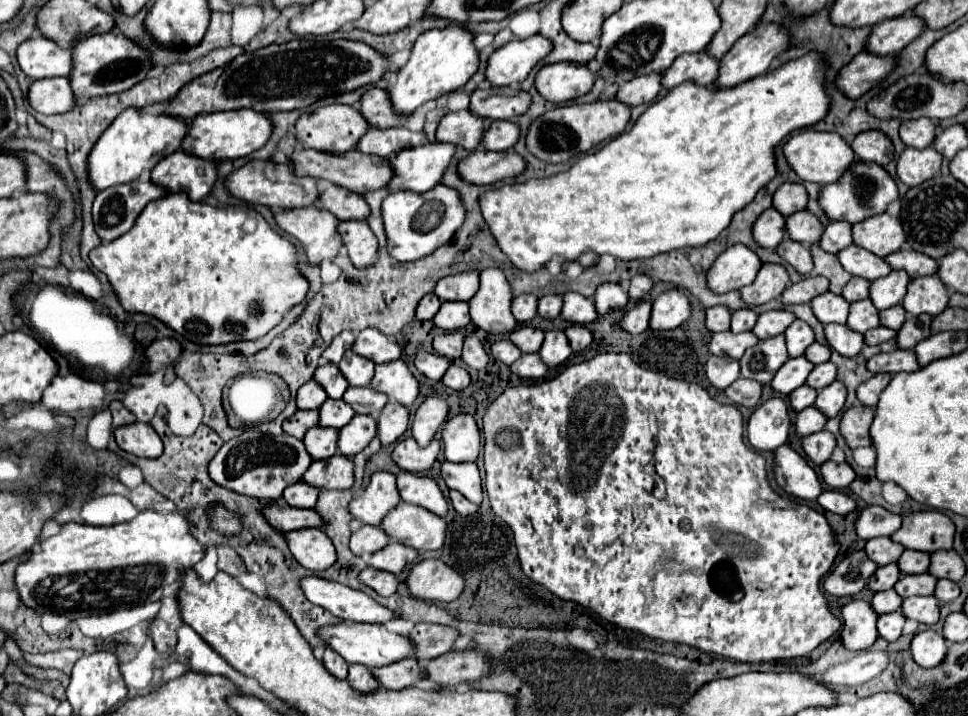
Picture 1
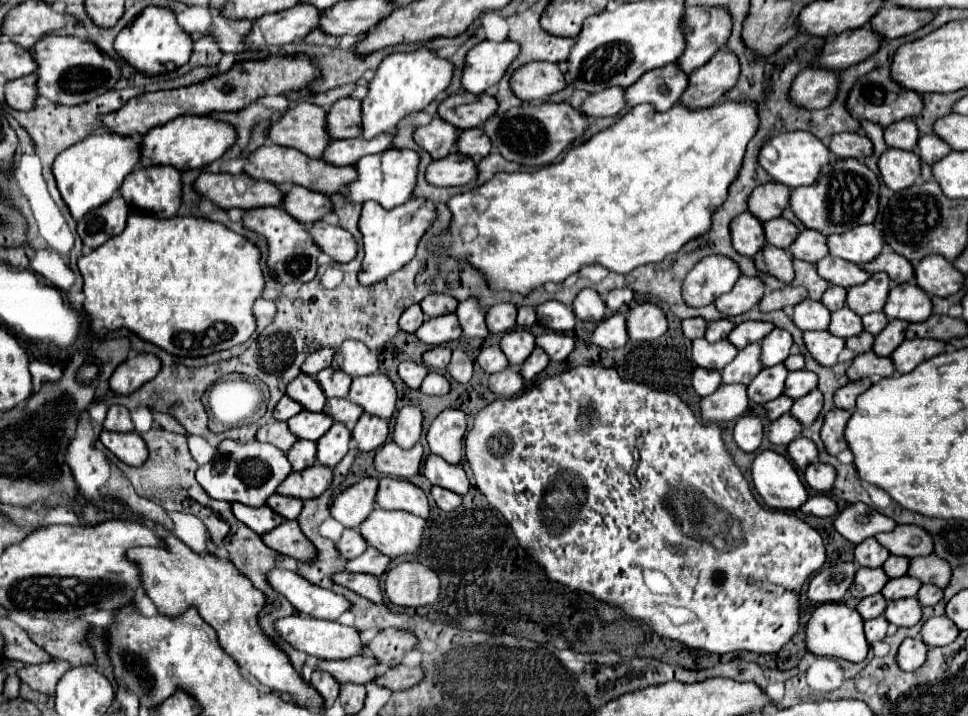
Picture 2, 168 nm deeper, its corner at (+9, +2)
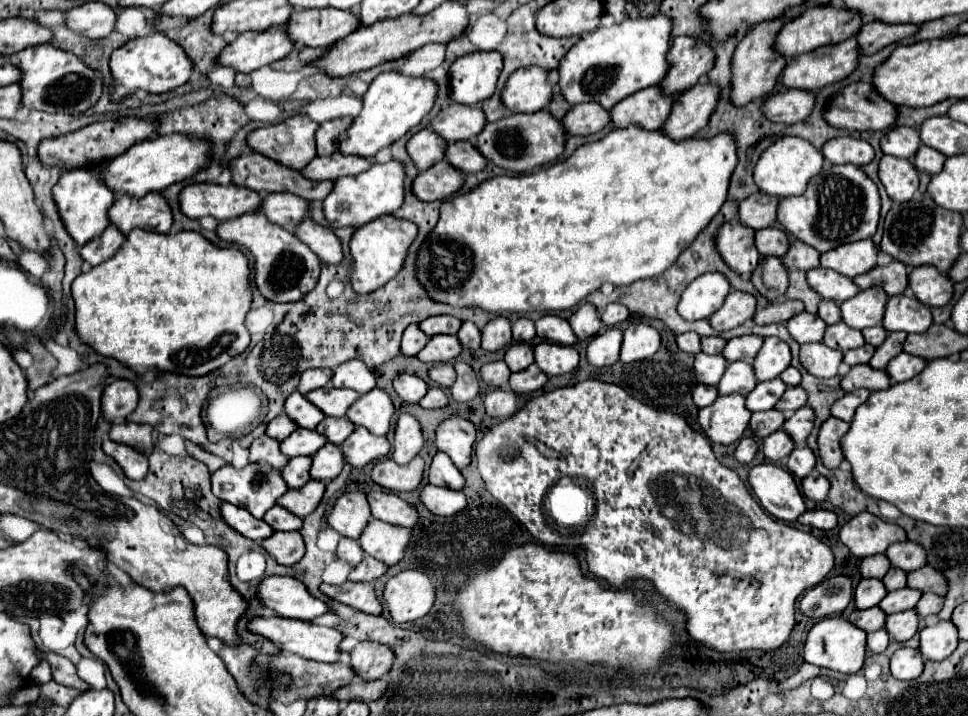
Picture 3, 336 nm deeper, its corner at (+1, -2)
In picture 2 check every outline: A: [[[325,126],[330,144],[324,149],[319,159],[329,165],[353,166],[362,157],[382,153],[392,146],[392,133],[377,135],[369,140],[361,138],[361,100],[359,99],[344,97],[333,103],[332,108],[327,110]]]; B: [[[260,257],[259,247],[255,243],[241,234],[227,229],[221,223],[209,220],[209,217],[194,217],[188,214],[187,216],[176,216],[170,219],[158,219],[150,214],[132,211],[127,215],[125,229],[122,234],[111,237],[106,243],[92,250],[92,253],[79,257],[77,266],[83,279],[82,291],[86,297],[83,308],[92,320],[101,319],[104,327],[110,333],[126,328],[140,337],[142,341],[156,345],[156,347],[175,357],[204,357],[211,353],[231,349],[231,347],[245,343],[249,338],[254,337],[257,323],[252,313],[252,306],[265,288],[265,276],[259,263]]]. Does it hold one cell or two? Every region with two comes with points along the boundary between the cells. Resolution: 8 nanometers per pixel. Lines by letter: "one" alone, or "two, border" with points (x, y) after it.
A: two, border (360, 136), (340, 138), (330, 142)
B: one

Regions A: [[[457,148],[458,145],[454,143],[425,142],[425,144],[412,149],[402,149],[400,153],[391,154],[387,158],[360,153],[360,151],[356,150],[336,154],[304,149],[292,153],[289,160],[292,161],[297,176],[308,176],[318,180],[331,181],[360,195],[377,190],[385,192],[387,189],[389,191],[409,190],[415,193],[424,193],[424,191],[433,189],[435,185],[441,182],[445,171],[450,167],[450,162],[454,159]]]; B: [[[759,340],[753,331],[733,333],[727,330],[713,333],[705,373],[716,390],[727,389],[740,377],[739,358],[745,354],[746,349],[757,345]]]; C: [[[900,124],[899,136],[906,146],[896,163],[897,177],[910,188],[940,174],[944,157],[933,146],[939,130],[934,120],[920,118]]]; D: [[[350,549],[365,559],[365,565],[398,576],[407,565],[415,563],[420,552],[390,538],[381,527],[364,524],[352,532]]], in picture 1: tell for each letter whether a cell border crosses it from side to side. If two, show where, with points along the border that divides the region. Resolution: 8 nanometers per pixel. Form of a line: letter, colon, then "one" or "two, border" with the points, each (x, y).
A: two, border (386, 158), (394, 173), (388, 182), (388, 188)
B: two, border (710, 354), (723, 353), (738, 360)
C: two, border (932, 145), (923, 148), (906, 146)
D: two, border (393, 539), (383, 548), (376, 550), (366, 560)

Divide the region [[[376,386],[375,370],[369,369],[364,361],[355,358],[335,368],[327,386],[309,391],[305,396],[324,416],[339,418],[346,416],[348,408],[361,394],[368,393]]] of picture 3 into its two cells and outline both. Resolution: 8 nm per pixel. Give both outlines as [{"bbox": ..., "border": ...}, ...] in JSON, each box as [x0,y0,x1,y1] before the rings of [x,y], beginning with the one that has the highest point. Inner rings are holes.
[{"bbox":[331,358,377,394],"border":[[[359,358],[351,359],[341,363],[333,370],[331,379],[333,387],[349,388],[357,394],[368,393],[377,386],[375,370],[365,366],[364,361]]]},{"bbox":[305,382,361,418],"border":[[[329,382],[327,386],[309,391],[305,396],[324,416],[339,418],[346,416],[348,408],[361,397],[361,394],[349,388],[333,387]]]}]

